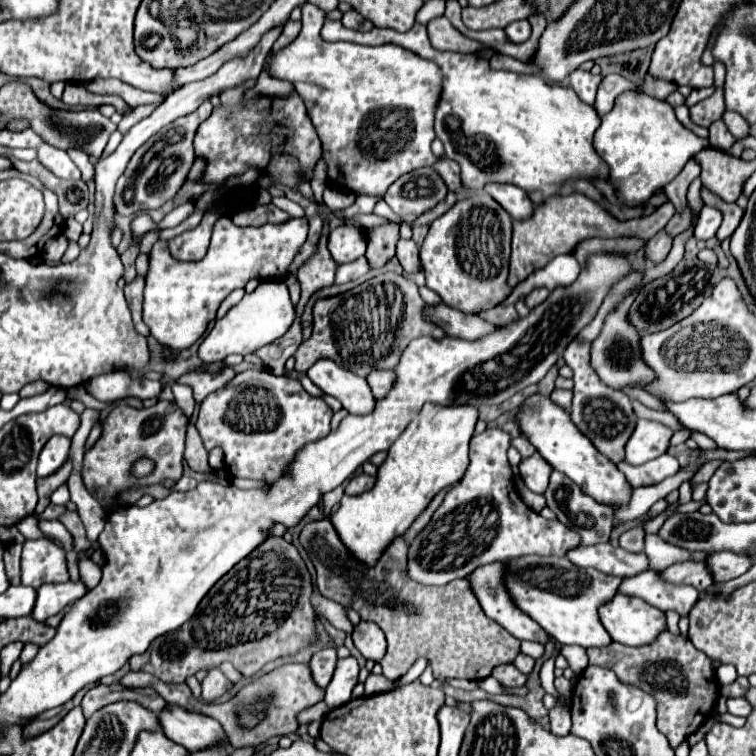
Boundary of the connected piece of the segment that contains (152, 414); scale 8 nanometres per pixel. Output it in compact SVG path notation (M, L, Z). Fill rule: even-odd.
M158 401L152 407L134 409L126 403L118 403L110 415L104 419L104 429L100 439L84 455L84 485L92 495L100 499L114 499L128 487L146 487L162 483L164 479L178 481L182 477L182 453L186 439L188 417L172 401ZM138 457L148 457L154 461L154 471L142 479L132 475L132 463Z

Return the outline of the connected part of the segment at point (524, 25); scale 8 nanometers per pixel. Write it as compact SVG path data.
M514 21L504 31L506 31L510 41L522 43L522 41L526 41L530 37L530 23L528 21Z

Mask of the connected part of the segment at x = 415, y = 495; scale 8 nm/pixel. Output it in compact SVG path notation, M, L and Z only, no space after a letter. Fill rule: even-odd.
M426 403L420 415L388 449L386 461L378 469L378 481L362 495L344 495L340 507L328 515L344 547L358 563L374 567L382 551L396 537L404 537L416 517L428 507L434 495L458 483L468 467L468 443L478 421L478 409L470 405L440 407Z

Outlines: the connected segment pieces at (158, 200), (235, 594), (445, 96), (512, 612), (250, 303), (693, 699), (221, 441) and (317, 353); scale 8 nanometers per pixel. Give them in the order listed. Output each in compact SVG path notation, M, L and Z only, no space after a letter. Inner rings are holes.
M206 101L198 111L176 119L170 127L164 127L160 133L150 137L130 159L124 175L118 179L116 193L114 193L114 211L116 215L136 215L140 211L158 209L162 203L172 199L178 189L184 185L186 175L196 159L194 155L194 135L198 129L198 123L208 119L212 113L212 103Z
M270 535L258 549L252 551L238 567L226 573L216 587L212 587L210 595L202 599L198 611L190 621L186 621L178 631L166 633L158 637L142 655L134 655L128 663L132 671L148 671L162 679L164 683L184 683L186 677L196 675L200 669L218 667L222 661L230 661L244 677L252 677L266 663L296 653L316 639L314 629L314 609L310 605L312 579L310 573L292 543L286 543L280 537Z
M326 21L324 27L322 27L322 39L324 41L350 41L350 43L360 43L360 45L386 45L386 43L394 43L394 45L400 45L412 53L416 53L418 57L422 59L428 59L428 61L434 61L440 69L442 69L442 95L440 95L440 101L438 101L438 107L436 107L436 137L444 143L444 151L446 151L446 157L448 159L454 159L456 163L460 163L462 167L462 181L466 187L472 187L472 189L482 189L486 183L490 181L498 181L498 183L512 183L524 191L536 191L540 189L542 185L554 185L554 187L560 187L562 183L566 183L570 177L572 179L590 179L592 175L600 175L602 179L606 179L606 163L598 157L598 153L594 151L592 147L592 137L594 137L594 131L598 129L600 125L600 117L596 113L594 107L582 103L578 99L578 95L570 89L570 87L552 87L548 83L544 83L544 79L540 75L518 75L518 73L512 73L512 71L494 71L490 69L490 63L488 59L484 57L478 57L478 55L462 55L462 53L450 53L450 51L436 51L430 41L428 41L428 33L426 33L426 25L422 23L416 23L410 31L406 33L398 33L394 29L372 29L368 33L362 33L362 31L352 31L352 29L346 29L340 21Z
M490 563L490 565L478 567L470 575L472 589L474 589L484 613L488 617L492 617L494 621L498 621L506 631L510 631L518 639L538 641L538 643L546 645L548 643L546 631L542 631L542 627L538 627L538 623L528 619L528 615L524 615L520 609L514 607L514 603L510 601L510 595L506 593L502 579L504 579L502 563Z
M262 279L252 293L246 293L240 303L236 303L220 321L216 321L214 329L200 345L200 359L204 363L216 363L232 353L248 355L254 349L268 345L282 337L294 321L294 305L288 295L288 287L282 279Z
M662 631L654 643L642 647L628 647L610 643L606 647L588 649L590 665L612 669L620 681L632 683L658 701L658 729L668 737L672 747L678 747L692 735L712 713L718 699L718 679L712 669L712 659L698 651L690 639Z
M248 369L202 401L196 429L206 451L222 447L224 465L232 477L276 481L298 449L330 433L332 413L320 397L308 395L298 379Z
M390 271L368 279L344 295L318 299L314 305L312 335L302 341L294 353L296 369L306 373L308 367L322 357L336 361L360 377L366 377L372 369L394 369L400 353L414 337L432 335L440 339L444 335L440 327L422 319L424 309L426 303L422 301L416 283Z

